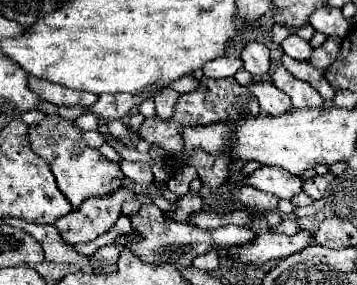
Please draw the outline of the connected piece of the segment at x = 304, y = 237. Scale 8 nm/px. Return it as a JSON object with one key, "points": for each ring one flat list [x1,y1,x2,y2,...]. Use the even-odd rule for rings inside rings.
{"points":[[254,216,254,220,248,224,256,232,256,242,246,244,246,248,236,248,236,252,228,252,236,256,240,262,252,262,252,264,264,264,268,260,280,260,286,256,292,256,294,252,304,250,312,244,314,234,310,230,300,230,294,236,286,234,270,234,268,222,264,216]]}

